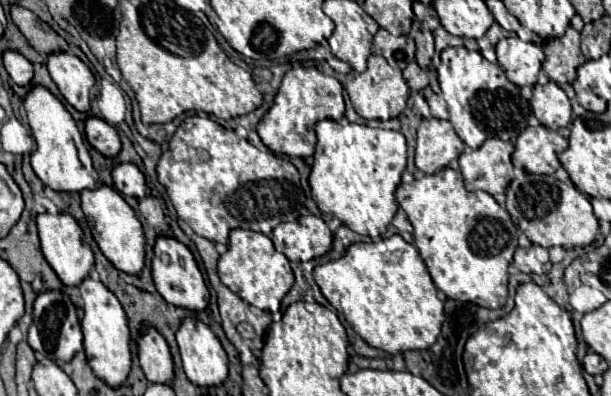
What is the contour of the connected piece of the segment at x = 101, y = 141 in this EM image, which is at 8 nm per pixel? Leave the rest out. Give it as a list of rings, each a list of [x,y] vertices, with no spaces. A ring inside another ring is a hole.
[[[89,116],[87,118],[87,124],[85,124],[85,134],[87,134],[87,140],[89,144],[103,156],[107,158],[115,158],[121,150],[121,140],[119,140],[119,134],[117,130],[107,124],[105,120],[101,118],[93,118]]]

